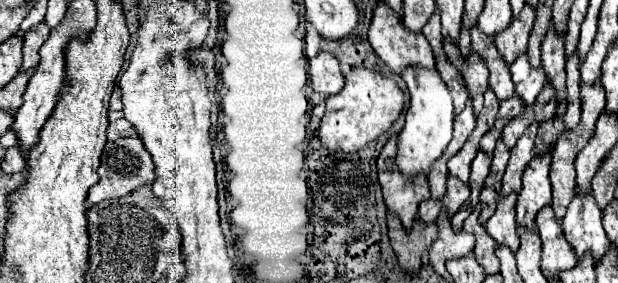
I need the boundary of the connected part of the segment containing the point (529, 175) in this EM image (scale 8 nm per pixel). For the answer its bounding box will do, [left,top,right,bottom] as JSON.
[516,152,552,228]

